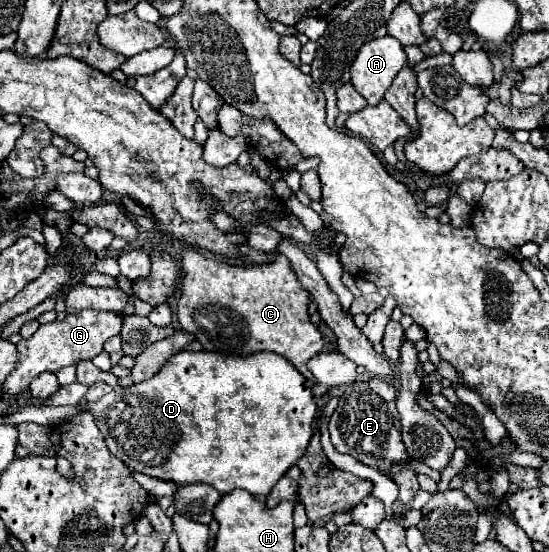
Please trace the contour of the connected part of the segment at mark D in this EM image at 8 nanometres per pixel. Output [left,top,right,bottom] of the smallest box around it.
[88,351,316,497]

